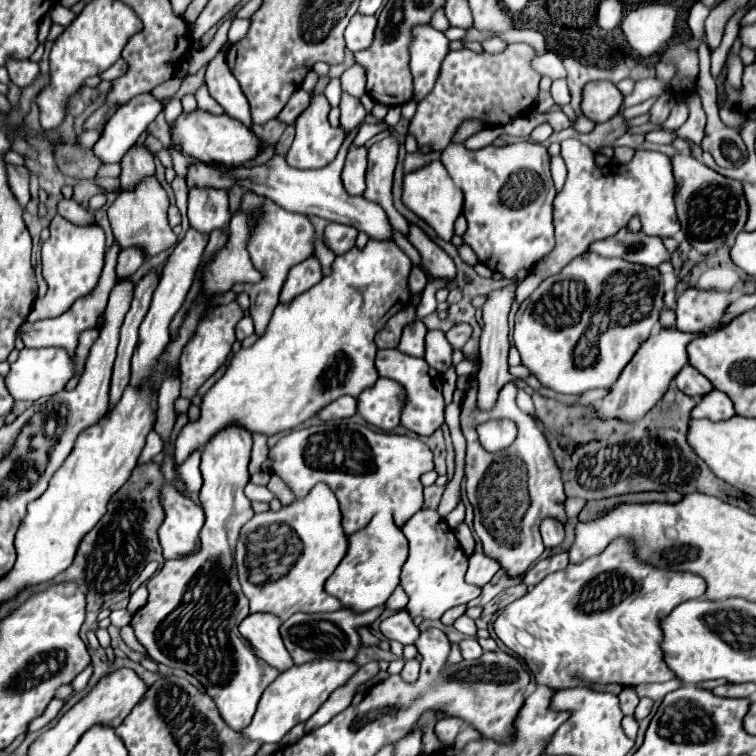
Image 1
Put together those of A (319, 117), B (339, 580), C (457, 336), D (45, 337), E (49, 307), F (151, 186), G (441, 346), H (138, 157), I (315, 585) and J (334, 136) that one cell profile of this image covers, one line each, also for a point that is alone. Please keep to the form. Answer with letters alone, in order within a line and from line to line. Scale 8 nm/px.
A J
B
C
D
E
F
G
H
I

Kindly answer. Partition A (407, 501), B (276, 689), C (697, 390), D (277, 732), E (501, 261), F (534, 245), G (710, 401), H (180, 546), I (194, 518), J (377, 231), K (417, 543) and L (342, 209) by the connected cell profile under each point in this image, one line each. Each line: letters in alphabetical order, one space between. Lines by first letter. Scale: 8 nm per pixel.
A
B D
C
E F
G
H I
J L
K

